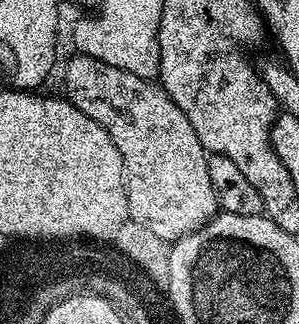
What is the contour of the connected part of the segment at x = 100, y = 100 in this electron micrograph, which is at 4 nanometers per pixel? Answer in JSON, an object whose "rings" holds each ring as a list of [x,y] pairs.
{"rings":[[[74,55],[74,58],[66,65],[62,77],[66,80],[65,96],[80,111],[84,111],[84,115],[88,115],[92,119],[96,119],[96,123],[100,123],[100,127],[104,127],[104,131],[108,131],[108,135],[114,133],[111,137],[112,143],[116,143],[116,147],[120,151],[120,159],[126,157],[126,173],[130,173],[130,197],[128,199],[128,211],[130,212],[130,221],[138,224],[153,234],[158,235],[159,239],[165,243],[173,243],[182,240],[189,233],[195,233],[198,228],[205,225],[211,217],[219,212],[218,200],[216,199],[216,191],[212,187],[212,179],[208,179],[208,156],[205,147],[200,143],[200,139],[196,139],[196,131],[192,131],[192,123],[188,123],[188,115],[184,115],[184,111],[180,111],[180,107],[176,107],[176,103],[172,103],[172,99],[162,90],[161,84],[155,83],[149,77],[141,77],[140,75],[132,75],[132,71],[120,71],[120,67],[112,67],[108,63],[100,63],[100,59],[92,59],[91,57],[83,57]]]}

